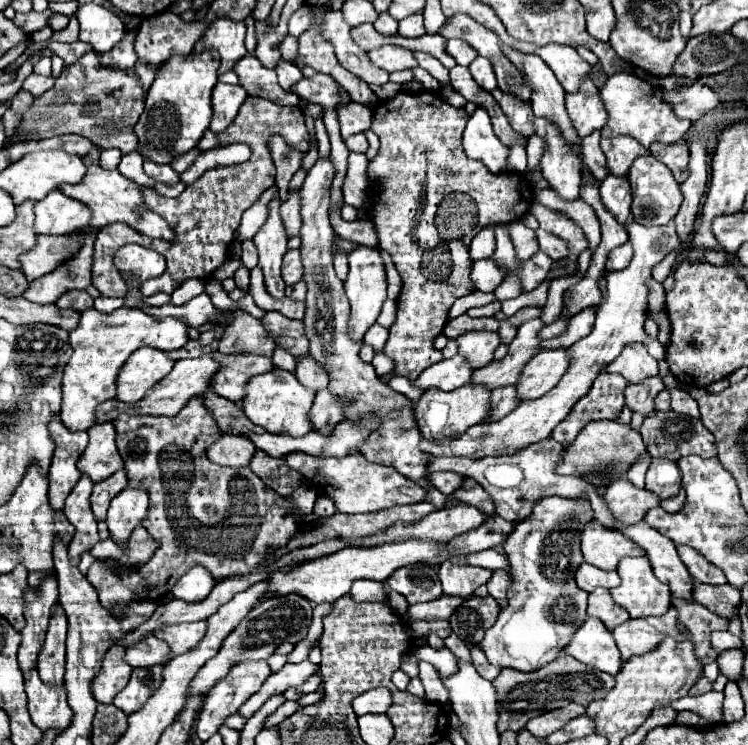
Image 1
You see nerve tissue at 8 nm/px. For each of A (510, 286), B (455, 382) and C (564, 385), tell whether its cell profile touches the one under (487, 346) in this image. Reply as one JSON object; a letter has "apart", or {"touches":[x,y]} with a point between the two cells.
{"A":"apart","B":{"touches":[466,360]},"C":"apart"}

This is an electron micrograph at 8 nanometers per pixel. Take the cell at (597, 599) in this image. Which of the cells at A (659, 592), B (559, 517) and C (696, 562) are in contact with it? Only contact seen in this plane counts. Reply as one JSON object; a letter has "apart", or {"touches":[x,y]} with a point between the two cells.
{"A":{"touches":[619,604]},"B":{"touches":[586,605]},"C":"apart"}

